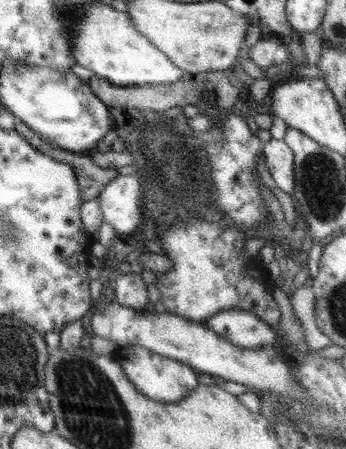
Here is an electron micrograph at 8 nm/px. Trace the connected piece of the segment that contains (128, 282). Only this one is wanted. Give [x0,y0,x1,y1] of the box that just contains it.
[113,271,151,309]

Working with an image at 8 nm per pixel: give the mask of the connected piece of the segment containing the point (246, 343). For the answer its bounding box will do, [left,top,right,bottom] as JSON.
[204,310,278,348]

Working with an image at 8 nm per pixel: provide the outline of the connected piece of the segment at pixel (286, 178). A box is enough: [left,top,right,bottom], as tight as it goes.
[263,139,295,194]

